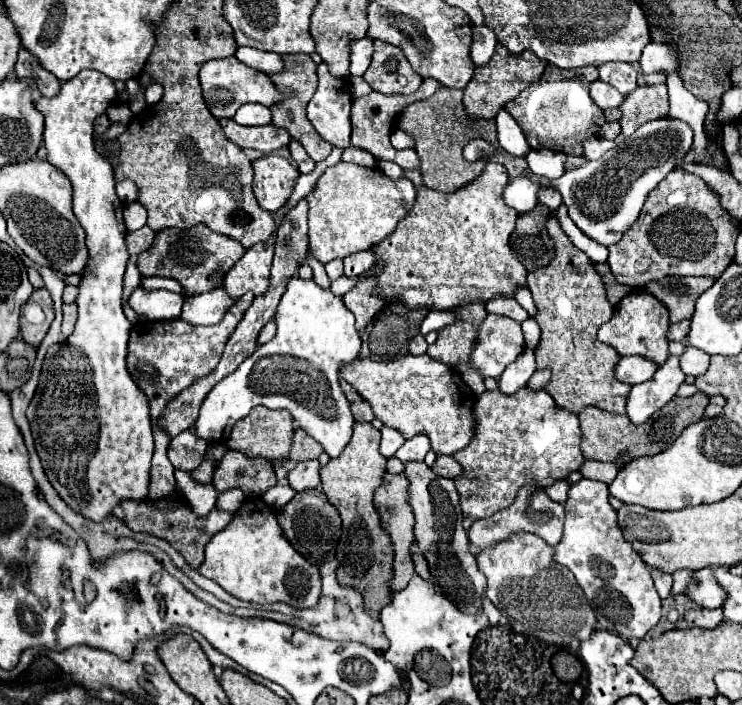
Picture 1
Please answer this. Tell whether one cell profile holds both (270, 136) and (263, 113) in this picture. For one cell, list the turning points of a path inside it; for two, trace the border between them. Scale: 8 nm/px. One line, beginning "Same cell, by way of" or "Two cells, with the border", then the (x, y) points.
Two cells, with the border (233, 118), (233, 120), (236, 121), (238, 125), (246, 127), (266, 126), (268, 125), (268, 123), (271, 122)

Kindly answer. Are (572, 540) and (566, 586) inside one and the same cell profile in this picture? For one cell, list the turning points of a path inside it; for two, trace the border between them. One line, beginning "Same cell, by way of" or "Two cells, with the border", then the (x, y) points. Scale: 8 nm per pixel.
Two cells, with the border (570, 571), (573, 573), (578, 585), (582, 588), (590, 607), (594, 610), (597, 625)

